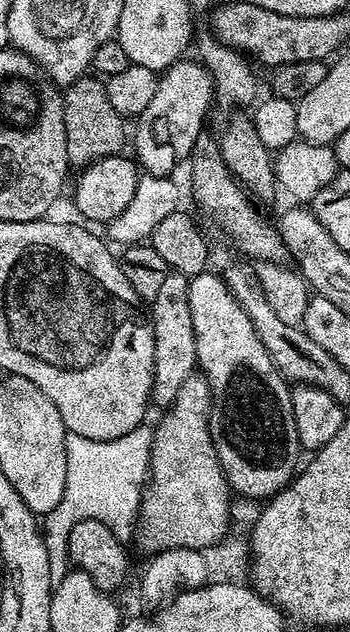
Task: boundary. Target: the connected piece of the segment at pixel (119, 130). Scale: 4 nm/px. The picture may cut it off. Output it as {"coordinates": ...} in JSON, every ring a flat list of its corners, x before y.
{"coordinates":[[86,74,64,89,67,154,72,167,84,168,104,156,118,155,127,142,127,120,111,106,104,83,96,75]]}

